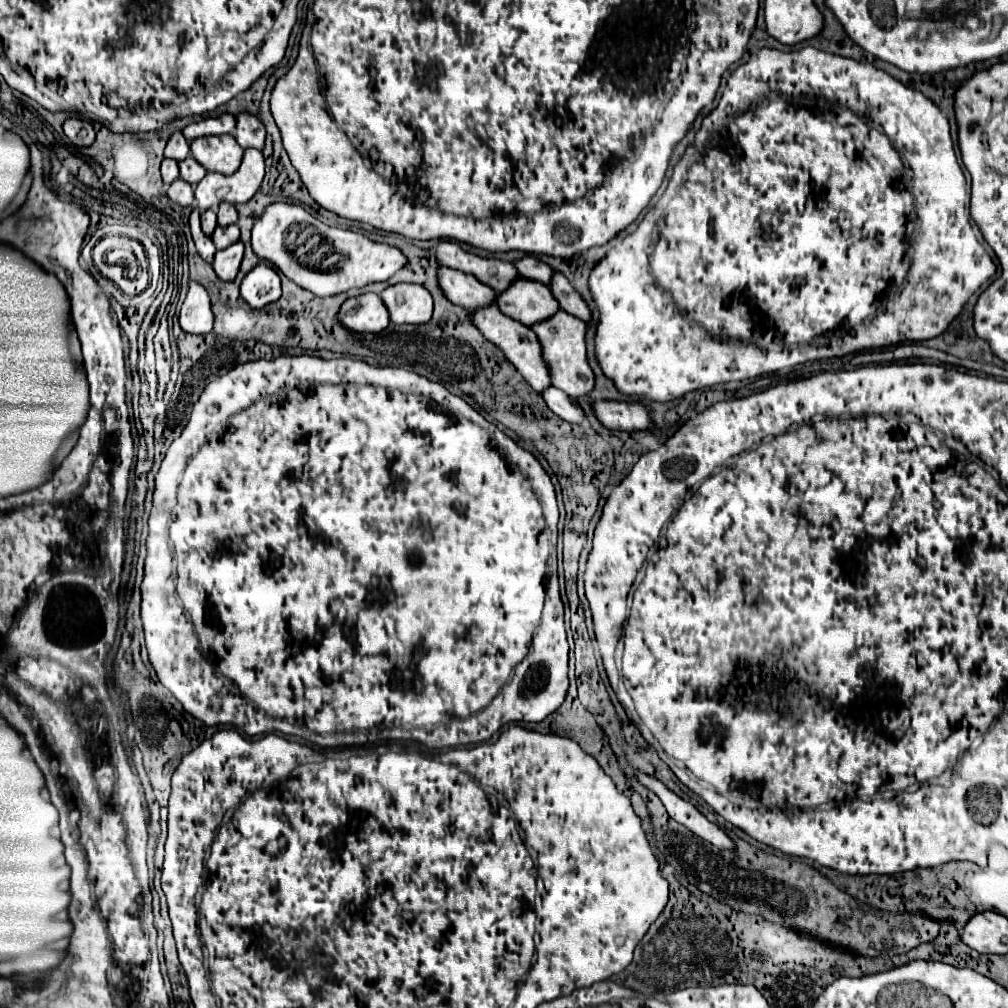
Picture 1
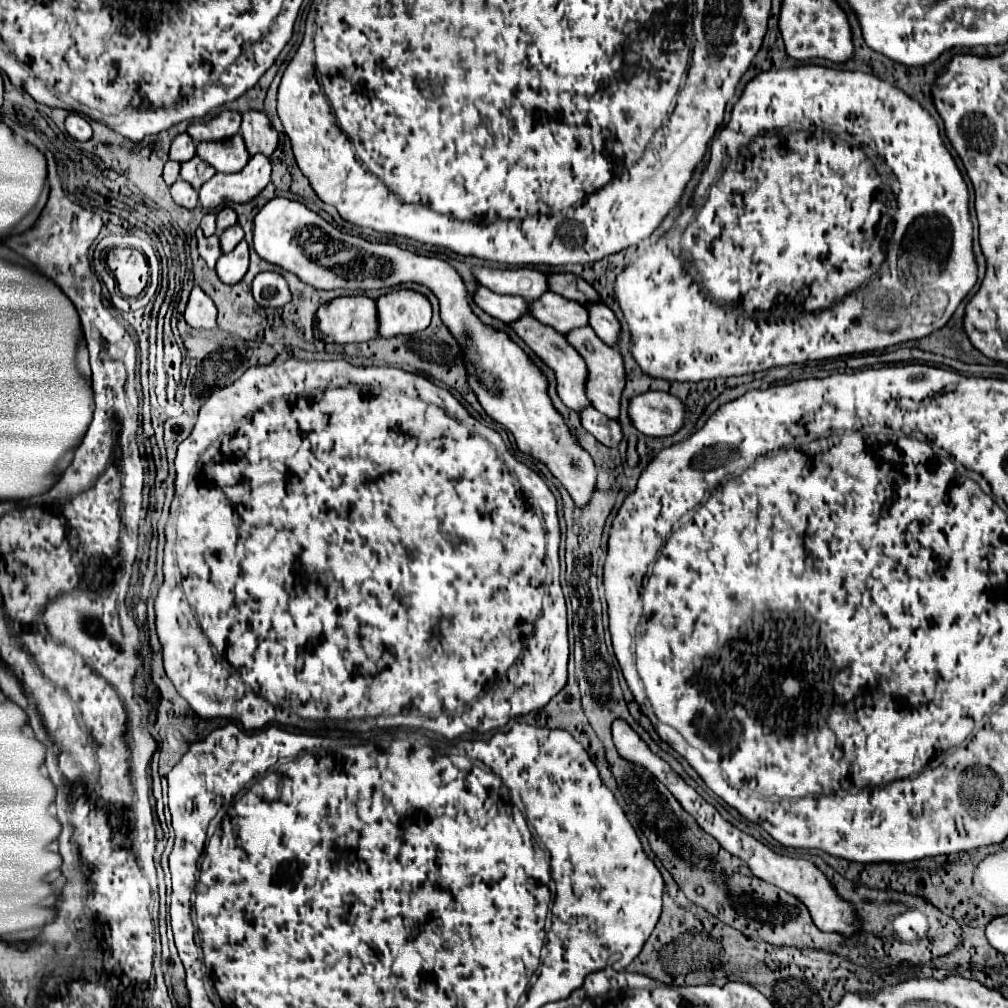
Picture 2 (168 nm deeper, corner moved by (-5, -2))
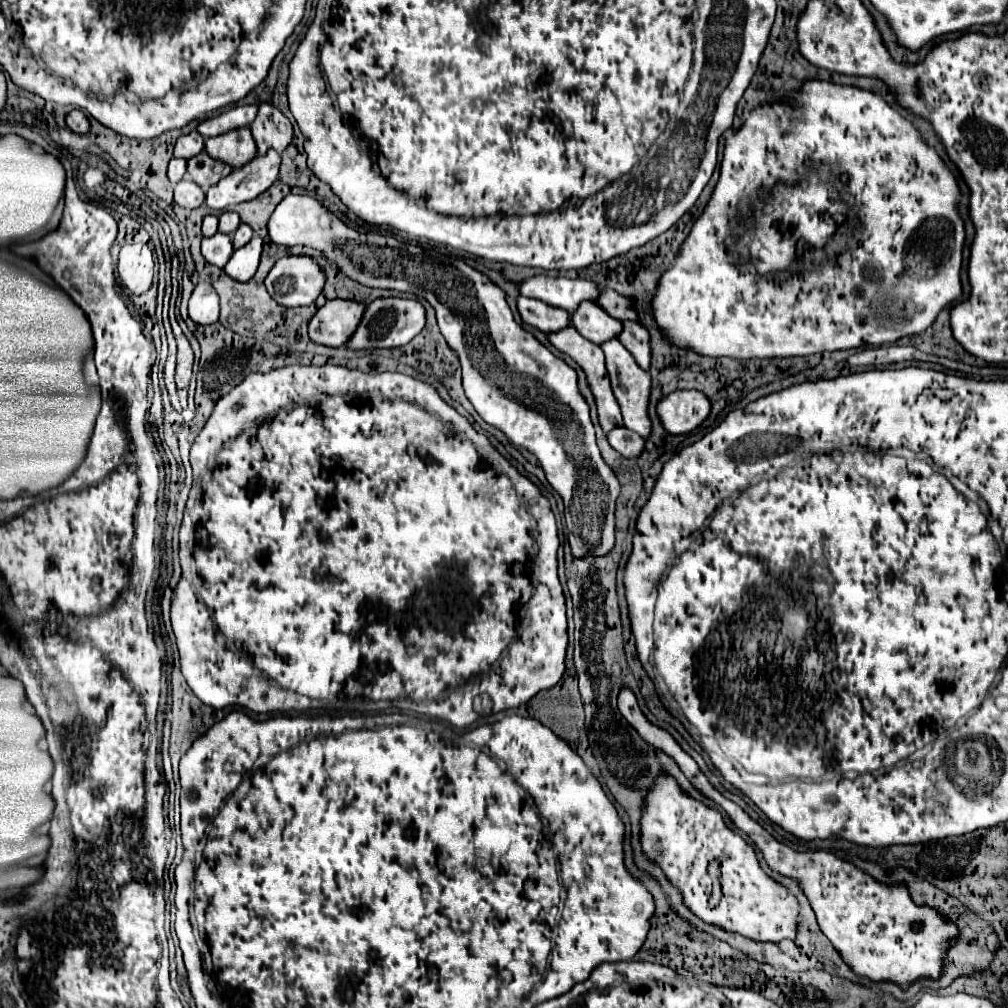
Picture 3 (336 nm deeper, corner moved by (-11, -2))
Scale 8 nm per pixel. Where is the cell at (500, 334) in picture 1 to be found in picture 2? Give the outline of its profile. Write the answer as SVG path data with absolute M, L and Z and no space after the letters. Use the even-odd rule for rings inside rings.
M524 314L522 318L518 318L518 322L508 322L508 326L528 344L528 348L556 374L556 392L560 396L560 400L572 408L572 410L580 410L584 406L588 406L590 402L584 396L584 384L586 384L586 364L582 360L582 356L564 340L564 334L556 332L554 328L540 324L536 318Z

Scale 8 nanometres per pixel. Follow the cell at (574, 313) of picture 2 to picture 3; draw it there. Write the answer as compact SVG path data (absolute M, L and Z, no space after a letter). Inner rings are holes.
M582 302L576 312L572 312L572 326L594 344L604 344L612 338L618 338L622 322L608 316L598 304Z

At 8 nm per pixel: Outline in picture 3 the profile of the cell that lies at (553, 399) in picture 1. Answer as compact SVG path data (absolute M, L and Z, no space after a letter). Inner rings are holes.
M616 428L608 432L608 442L614 450L618 450L624 458L638 458L644 450L644 438L628 428Z

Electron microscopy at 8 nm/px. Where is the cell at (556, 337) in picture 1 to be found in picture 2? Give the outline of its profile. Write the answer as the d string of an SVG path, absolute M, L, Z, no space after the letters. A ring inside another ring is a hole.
M584 326L584 328L578 328L578 330L570 330L570 334L566 334L566 340L570 340L572 346L576 346L578 354L582 354L584 362L586 362L586 370L588 370L588 376L586 376L586 396L590 398L590 404L600 410L602 414L610 416L610 418L618 418L618 404L620 404L620 392L626 384L624 380L624 362L622 362L622 356L606 346L590 326Z

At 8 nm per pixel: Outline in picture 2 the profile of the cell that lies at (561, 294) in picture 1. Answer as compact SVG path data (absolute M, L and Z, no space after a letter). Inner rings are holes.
M586 302L582 306L586 306L586 312L590 314L590 326L598 334L598 338L606 342L608 346L614 346L618 338L618 330L620 330L620 324L614 312L600 302Z

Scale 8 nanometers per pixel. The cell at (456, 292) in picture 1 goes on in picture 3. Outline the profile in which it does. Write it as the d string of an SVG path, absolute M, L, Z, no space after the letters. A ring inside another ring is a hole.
M520 296L518 298L518 310L520 310L520 316L522 316L522 320L526 324L536 326L544 334L560 332L560 330L568 328L570 322L572 322L570 312L554 308L554 306L548 306L544 302L540 302L540 300L534 300L534 298Z

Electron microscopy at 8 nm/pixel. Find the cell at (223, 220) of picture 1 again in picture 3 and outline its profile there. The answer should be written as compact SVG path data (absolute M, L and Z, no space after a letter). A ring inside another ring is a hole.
M222 212L218 218L218 230L224 234L234 234L234 230L240 226L240 218L236 212Z

